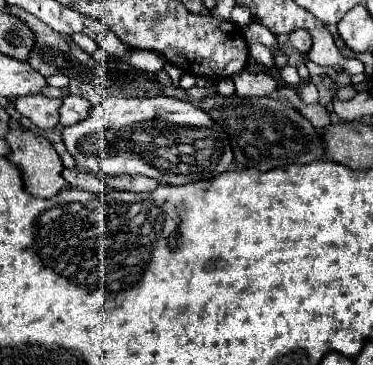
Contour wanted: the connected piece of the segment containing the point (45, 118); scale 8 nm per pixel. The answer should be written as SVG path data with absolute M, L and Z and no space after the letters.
M20 96L16 100L16 110L26 120L30 120L40 130L50 130L58 124L58 108L62 100L60 98L48 98L48 96Z

